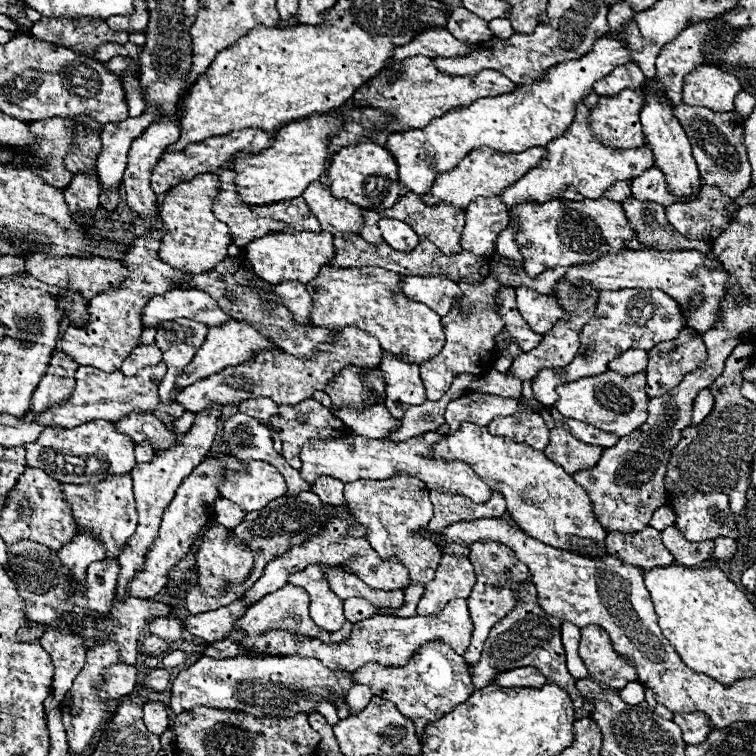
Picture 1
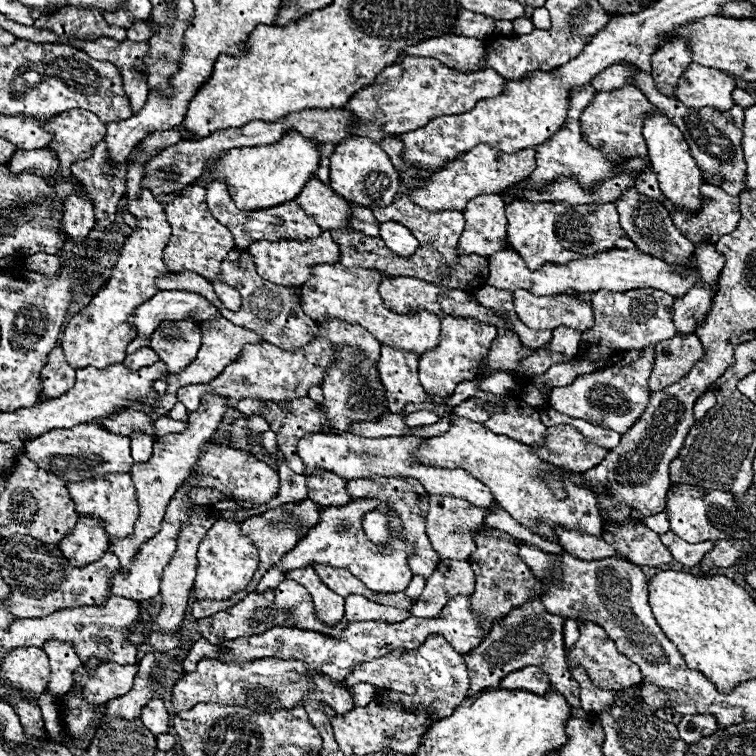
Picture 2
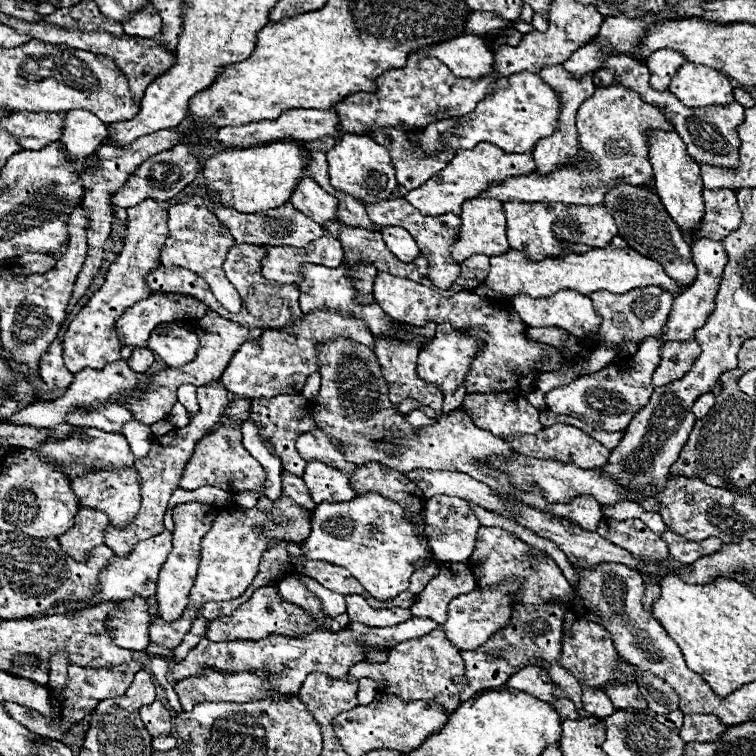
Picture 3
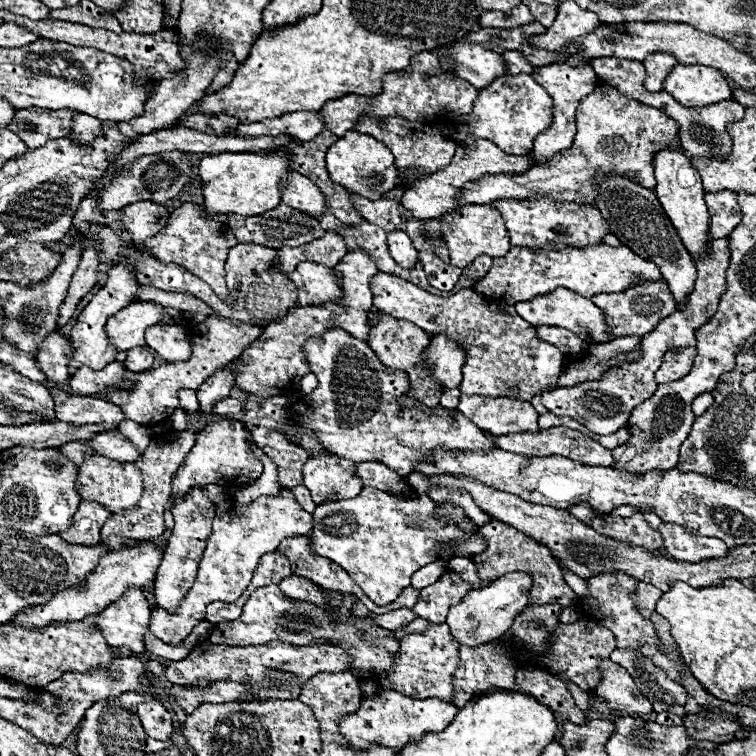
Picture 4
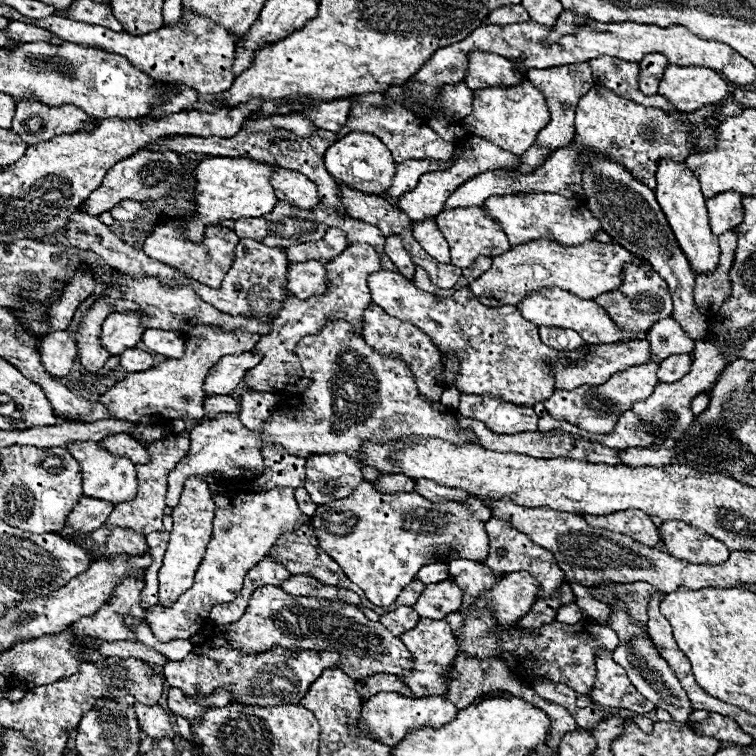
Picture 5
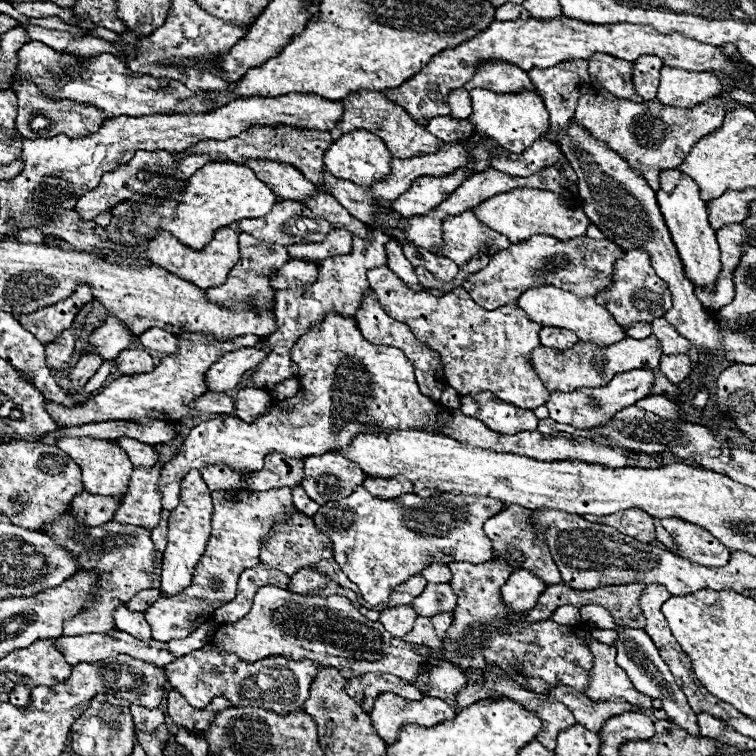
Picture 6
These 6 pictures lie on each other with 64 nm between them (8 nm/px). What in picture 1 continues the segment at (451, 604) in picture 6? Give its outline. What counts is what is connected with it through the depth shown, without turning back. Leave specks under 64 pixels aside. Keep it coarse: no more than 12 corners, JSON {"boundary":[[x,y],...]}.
{"boundary":[[442,554],[416,612],[438,614],[468,598],[476,576],[468,558]]}

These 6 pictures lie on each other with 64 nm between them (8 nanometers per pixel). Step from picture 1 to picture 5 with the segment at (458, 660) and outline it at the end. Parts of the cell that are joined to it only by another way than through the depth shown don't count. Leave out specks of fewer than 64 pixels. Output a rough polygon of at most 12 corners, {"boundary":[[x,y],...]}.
{"boundary":[[420,620],[400,640],[418,698],[446,696],[458,644],[446,620]]}

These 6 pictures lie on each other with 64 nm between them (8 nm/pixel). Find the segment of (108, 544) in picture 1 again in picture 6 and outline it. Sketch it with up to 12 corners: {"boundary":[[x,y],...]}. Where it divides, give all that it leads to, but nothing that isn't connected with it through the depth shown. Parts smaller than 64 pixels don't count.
{"boundary":[[60,438],[86,492],[126,496],[134,466],[114,440]]}

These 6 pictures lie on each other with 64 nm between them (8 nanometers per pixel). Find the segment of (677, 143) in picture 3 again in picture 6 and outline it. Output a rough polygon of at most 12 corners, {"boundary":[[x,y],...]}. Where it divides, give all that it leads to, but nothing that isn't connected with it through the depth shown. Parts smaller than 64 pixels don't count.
{"boundary":[[660,174],[660,210],[696,286],[714,286],[720,248],[698,184]]}

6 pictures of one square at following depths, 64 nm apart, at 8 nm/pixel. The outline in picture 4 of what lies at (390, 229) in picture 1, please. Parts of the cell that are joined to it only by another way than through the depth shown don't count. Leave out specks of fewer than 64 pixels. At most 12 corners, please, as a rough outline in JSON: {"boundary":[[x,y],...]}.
{"boundary":[[402,230],[388,232],[390,256],[402,268],[418,262],[412,240]]}

